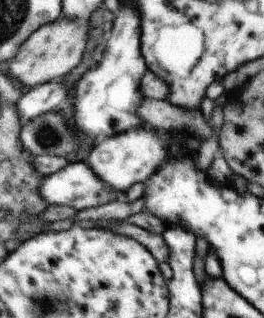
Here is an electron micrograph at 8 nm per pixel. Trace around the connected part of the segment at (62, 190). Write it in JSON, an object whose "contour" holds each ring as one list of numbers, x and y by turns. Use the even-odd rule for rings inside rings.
{"contour":[[85,162,67,163,57,173,48,175,37,192,49,205,62,205,86,211,120,197,90,170]]}

